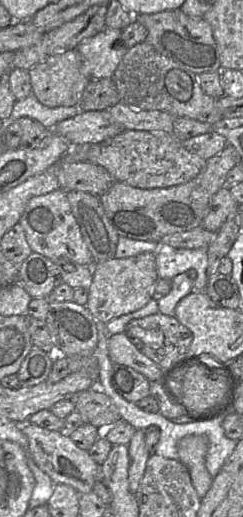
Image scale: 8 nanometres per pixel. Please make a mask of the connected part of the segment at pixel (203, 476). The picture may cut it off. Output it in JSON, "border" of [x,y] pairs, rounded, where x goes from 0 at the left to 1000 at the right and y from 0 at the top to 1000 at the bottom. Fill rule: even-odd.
{"border":[[[770,841],[728,859],[737,892],[774,907],[823,963],[848,957],[877,930],[844,899],[856,865],[860,853],[844,841]]]}

